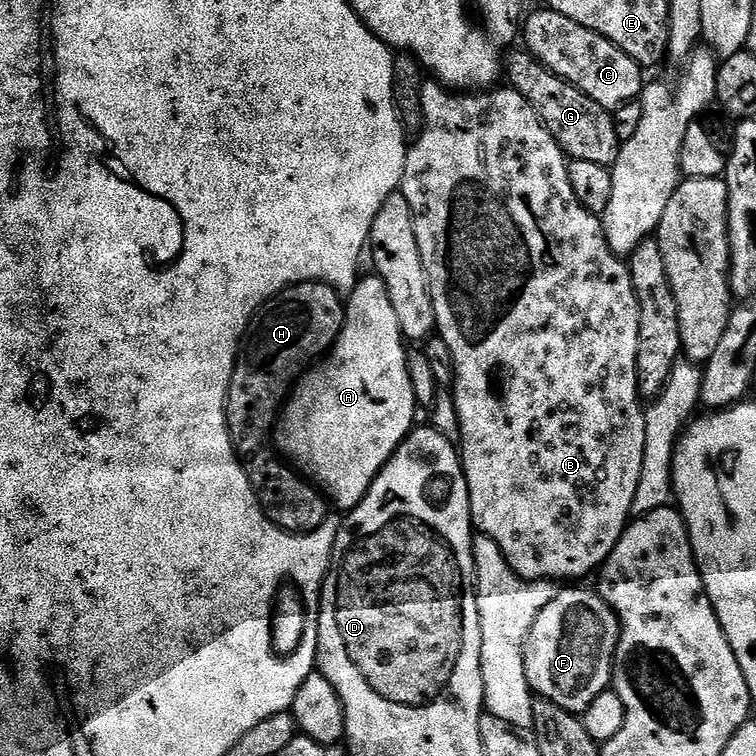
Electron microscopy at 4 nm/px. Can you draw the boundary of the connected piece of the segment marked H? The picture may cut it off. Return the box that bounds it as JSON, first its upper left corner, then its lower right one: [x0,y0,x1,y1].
[226,282,345,534]

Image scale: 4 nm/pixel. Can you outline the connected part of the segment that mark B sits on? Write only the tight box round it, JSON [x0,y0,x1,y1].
[399,82,646,582]

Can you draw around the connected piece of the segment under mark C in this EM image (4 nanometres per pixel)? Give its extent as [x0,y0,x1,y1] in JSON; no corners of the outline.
[522,10,645,110]

